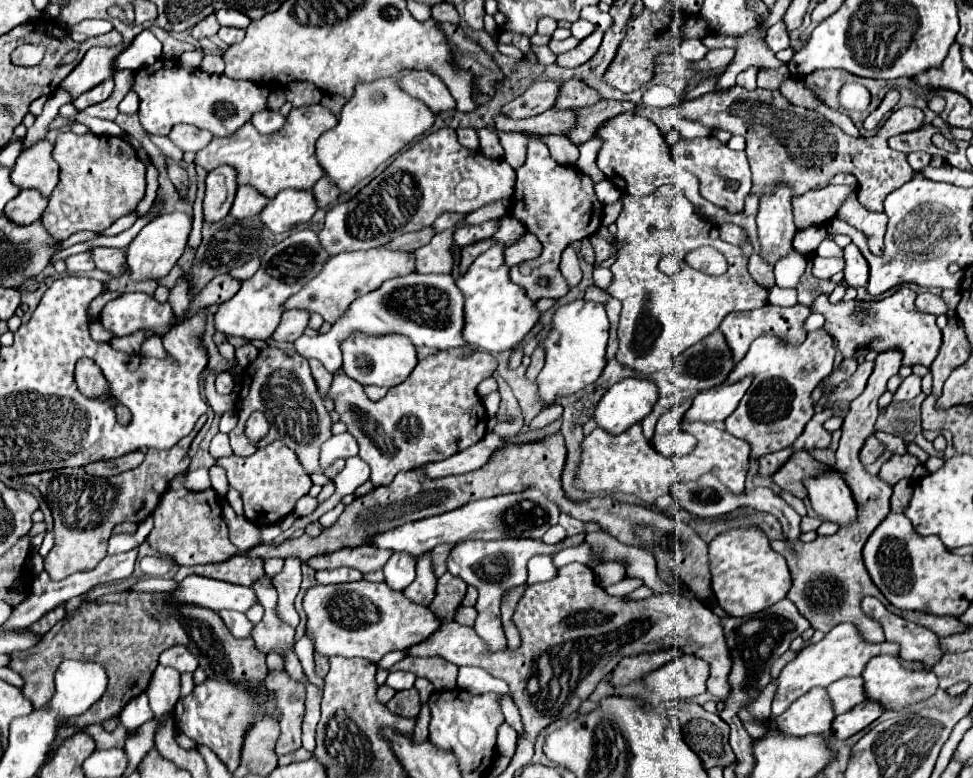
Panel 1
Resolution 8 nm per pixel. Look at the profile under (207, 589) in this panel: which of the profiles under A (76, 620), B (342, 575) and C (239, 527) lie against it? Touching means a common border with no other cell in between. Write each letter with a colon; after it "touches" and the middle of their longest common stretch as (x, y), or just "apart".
A: touches (191, 603)
B: apart
C: apart

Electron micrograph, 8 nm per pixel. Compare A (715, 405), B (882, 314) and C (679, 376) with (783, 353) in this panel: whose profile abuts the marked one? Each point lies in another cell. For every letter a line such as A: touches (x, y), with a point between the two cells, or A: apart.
A: touches (740, 379)
B: touches (829, 333)
C: touches (731, 372)

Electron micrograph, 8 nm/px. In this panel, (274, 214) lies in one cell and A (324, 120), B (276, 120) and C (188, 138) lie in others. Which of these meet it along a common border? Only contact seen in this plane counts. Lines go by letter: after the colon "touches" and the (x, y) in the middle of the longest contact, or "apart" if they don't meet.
A: touches (289, 188)
B: apart
C: apart

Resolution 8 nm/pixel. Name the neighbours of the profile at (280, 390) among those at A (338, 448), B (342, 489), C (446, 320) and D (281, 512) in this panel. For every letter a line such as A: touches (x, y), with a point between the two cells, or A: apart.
A: touches (320, 456)
B: touches (342, 469)
C: touches (300, 353)
D: touches (285, 445)

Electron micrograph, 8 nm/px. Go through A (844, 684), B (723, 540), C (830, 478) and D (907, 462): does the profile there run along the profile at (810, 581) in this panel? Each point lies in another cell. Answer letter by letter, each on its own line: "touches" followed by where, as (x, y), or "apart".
A: apart
B: touches (786, 566)
C: touches (850, 494)
D: touches (884, 480)

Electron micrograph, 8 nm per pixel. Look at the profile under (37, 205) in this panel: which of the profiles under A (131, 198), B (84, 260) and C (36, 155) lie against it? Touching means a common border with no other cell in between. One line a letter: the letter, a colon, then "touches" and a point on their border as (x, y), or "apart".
A: touches (44, 209)
B: apart
C: touches (36, 189)

